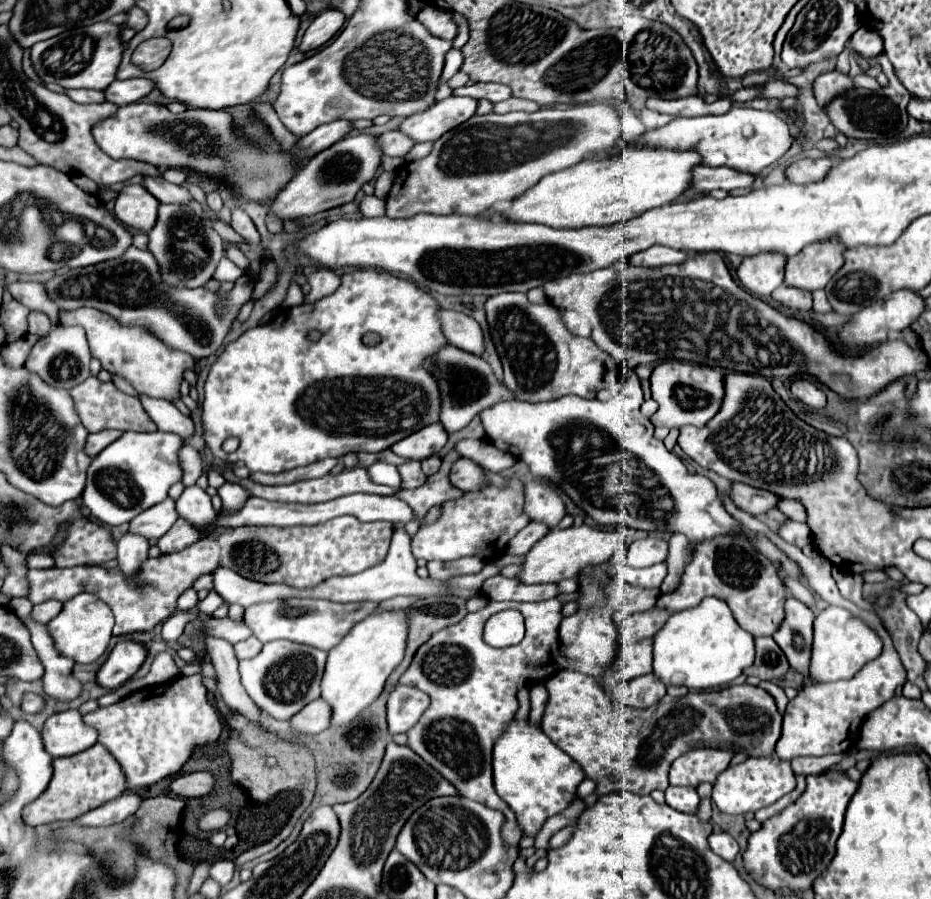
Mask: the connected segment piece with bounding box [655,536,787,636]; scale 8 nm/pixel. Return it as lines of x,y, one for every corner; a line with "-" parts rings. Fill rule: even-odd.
747,536
713,538
709,542
695,544
693,548
693,560
685,568
679,588
669,594
661,594
655,608
675,614
687,608
695,608
703,598
713,596
729,604
729,608
733,610
733,618
743,630
753,636
771,636
783,620
783,604
787,598
777,566
761,556

